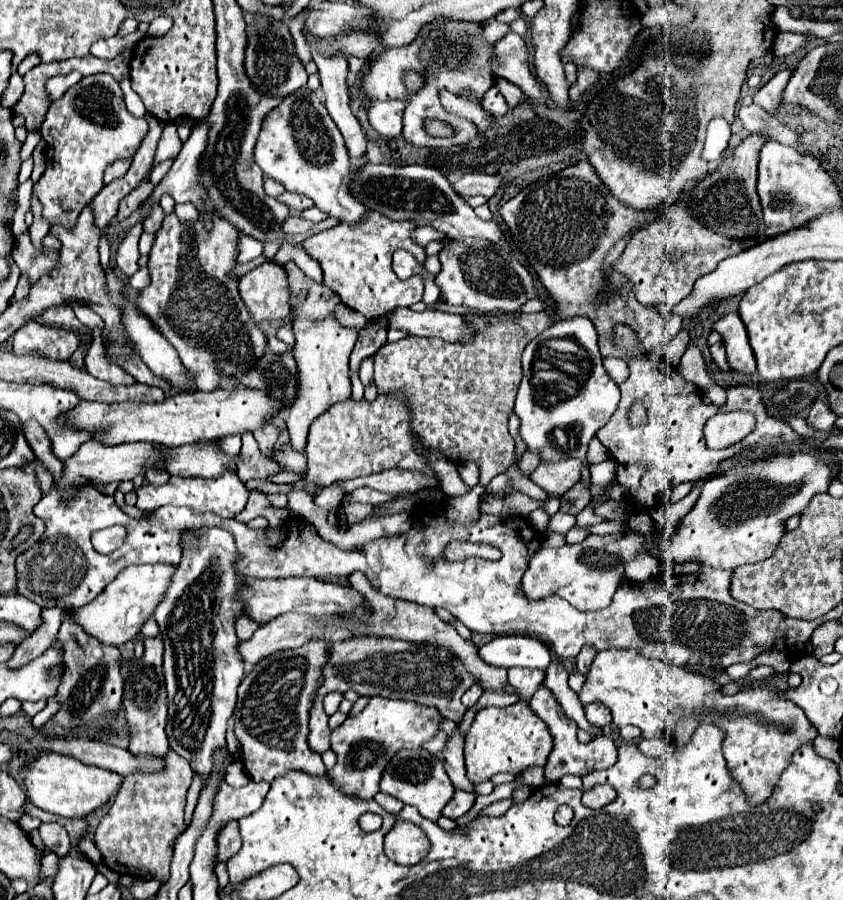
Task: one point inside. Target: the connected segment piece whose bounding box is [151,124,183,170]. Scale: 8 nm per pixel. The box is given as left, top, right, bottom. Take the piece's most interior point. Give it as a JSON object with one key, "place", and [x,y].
{"place":[169,146]}

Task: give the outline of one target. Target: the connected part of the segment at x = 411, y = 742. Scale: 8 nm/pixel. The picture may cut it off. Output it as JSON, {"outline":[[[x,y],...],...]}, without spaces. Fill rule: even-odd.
{"outline":[[[373,696],[363,712],[355,716],[349,714],[341,726],[331,730],[331,750],[337,754],[337,764],[327,770],[329,780],[347,796],[357,796],[363,800],[373,798],[379,792],[381,772],[393,754],[399,748],[419,748],[423,742],[431,740],[439,730],[439,722],[441,716],[437,708]]]}

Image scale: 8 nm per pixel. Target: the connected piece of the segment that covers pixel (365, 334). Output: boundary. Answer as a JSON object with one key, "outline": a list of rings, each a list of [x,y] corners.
{"outline":[[[375,320],[367,322],[367,326],[363,330],[359,330],[359,338],[357,338],[357,344],[353,348],[353,354],[351,354],[351,372],[357,372],[359,370],[359,364],[373,356],[383,344],[387,342],[387,330],[383,326],[379,326]]]}

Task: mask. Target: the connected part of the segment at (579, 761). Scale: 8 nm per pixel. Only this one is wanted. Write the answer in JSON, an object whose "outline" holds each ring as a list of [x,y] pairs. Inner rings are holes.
{"outline":[[[541,686],[533,698],[529,700],[533,712],[547,724],[551,736],[553,736],[553,752],[551,758],[545,764],[545,778],[547,782],[557,782],[561,776],[565,774],[575,774],[575,776],[585,776],[585,772],[593,772],[593,770],[605,770],[611,768],[617,760],[617,748],[613,744],[611,738],[605,736],[597,736],[595,740],[591,740],[589,744],[579,744],[577,740],[577,726],[573,724],[573,720],[569,720],[563,712],[563,708],[557,704],[557,700],[553,698],[553,694]]]}

